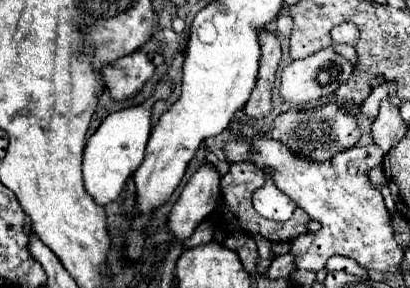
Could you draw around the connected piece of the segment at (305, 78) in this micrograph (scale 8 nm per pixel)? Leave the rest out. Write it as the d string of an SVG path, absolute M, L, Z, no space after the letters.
M325 47L307 59L289 63L283 69L279 95L283 101L295 103L295 105L303 105L303 103L309 103L309 101L321 99L321 97L331 97L351 77L351 71L353 71L353 67L345 57L337 55L331 47Z

